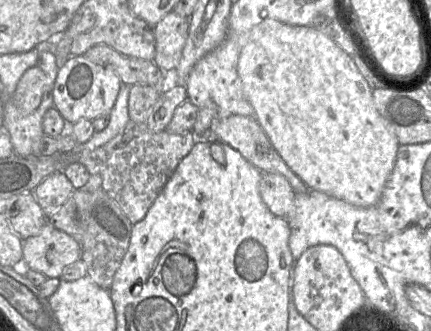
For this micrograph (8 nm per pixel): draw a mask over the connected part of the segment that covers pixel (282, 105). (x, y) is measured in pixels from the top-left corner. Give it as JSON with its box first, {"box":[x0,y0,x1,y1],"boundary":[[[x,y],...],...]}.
{"box":[237,19,400,207],"boundary":[[[265,19],[249,31],[248,41],[240,51],[237,71],[244,97],[255,110],[256,120],[263,128],[275,150],[309,190],[323,192],[358,207],[371,207],[377,204],[393,171],[400,144],[388,123],[377,111],[372,96],[373,89],[361,75],[350,55],[328,36],[311,26],[294,26],[274,19]]]}

